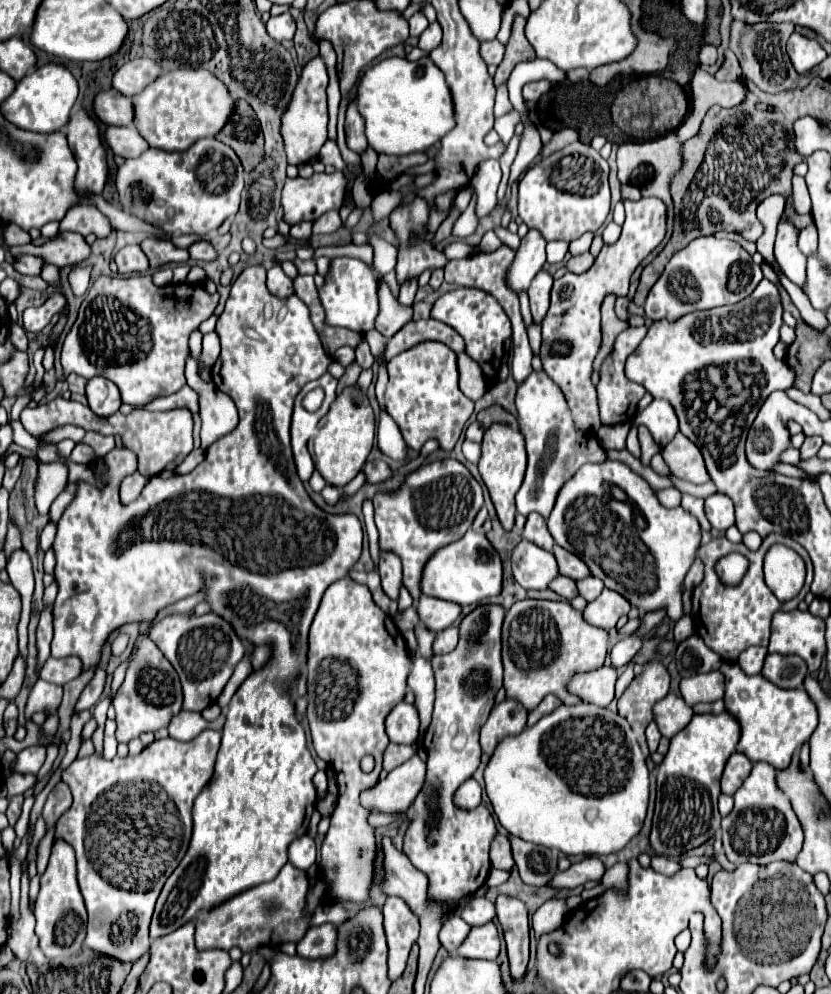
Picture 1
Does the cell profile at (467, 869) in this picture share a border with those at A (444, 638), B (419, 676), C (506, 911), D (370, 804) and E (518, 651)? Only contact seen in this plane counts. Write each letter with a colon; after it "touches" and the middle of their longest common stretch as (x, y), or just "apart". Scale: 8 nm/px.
A: touches (453, 648)
B: touches (431, 666)
C: apart
D: touches (421, 786)
E: touches (501, 648)

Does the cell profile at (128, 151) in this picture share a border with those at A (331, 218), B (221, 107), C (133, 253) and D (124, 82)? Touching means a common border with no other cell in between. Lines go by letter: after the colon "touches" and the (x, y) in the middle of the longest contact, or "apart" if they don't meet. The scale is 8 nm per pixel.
A: apart
B: touches (140, 135)
C: apart
D: apart

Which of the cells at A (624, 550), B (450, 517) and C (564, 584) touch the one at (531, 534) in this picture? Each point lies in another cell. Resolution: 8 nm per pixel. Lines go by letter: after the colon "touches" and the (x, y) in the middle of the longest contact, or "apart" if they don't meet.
A: touches (549, 531)
B: apart
C: apart

